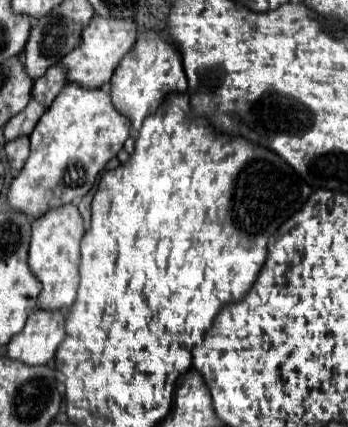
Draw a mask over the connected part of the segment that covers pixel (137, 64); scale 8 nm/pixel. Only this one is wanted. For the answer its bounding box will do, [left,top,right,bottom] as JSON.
[111,29,187,131]

